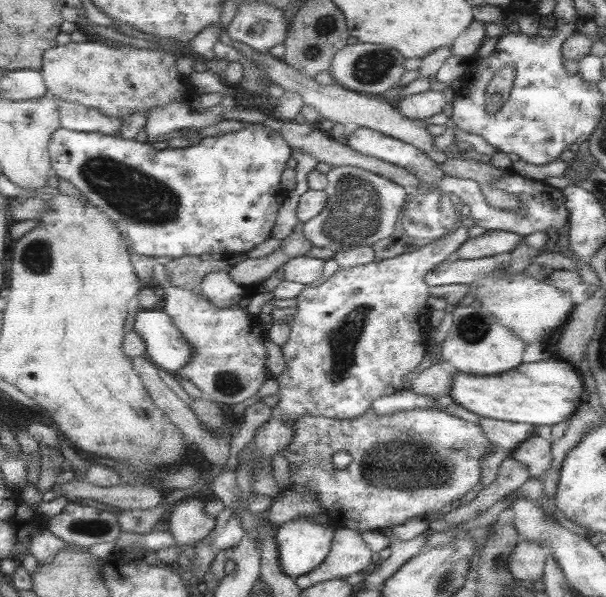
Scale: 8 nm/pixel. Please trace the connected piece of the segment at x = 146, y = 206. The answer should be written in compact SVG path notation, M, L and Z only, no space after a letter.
M245 123L239 130L203 137L197 144L170 149L135 139L98 132L75 132L56 128L48 142L54 176L69 182L105 215L121 235L129 253L157 257L247 253L270 237L278 208L288 195L280 185L281 171L291 149L278 131L261 124Z

